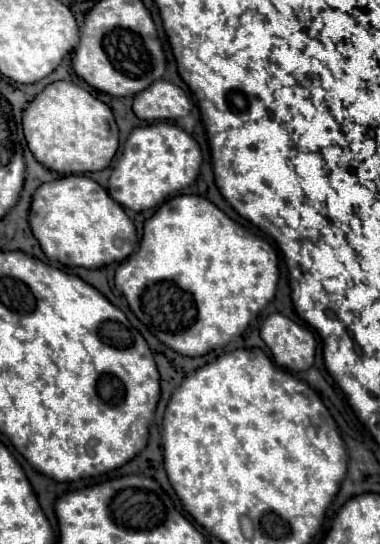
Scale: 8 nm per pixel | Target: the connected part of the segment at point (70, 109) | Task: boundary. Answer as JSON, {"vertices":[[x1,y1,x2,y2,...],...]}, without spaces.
{"vertices":[[73,81,47,85,23,111,23,133,35,159,61,175,105,169,117,153,119,131,111,109]]}

